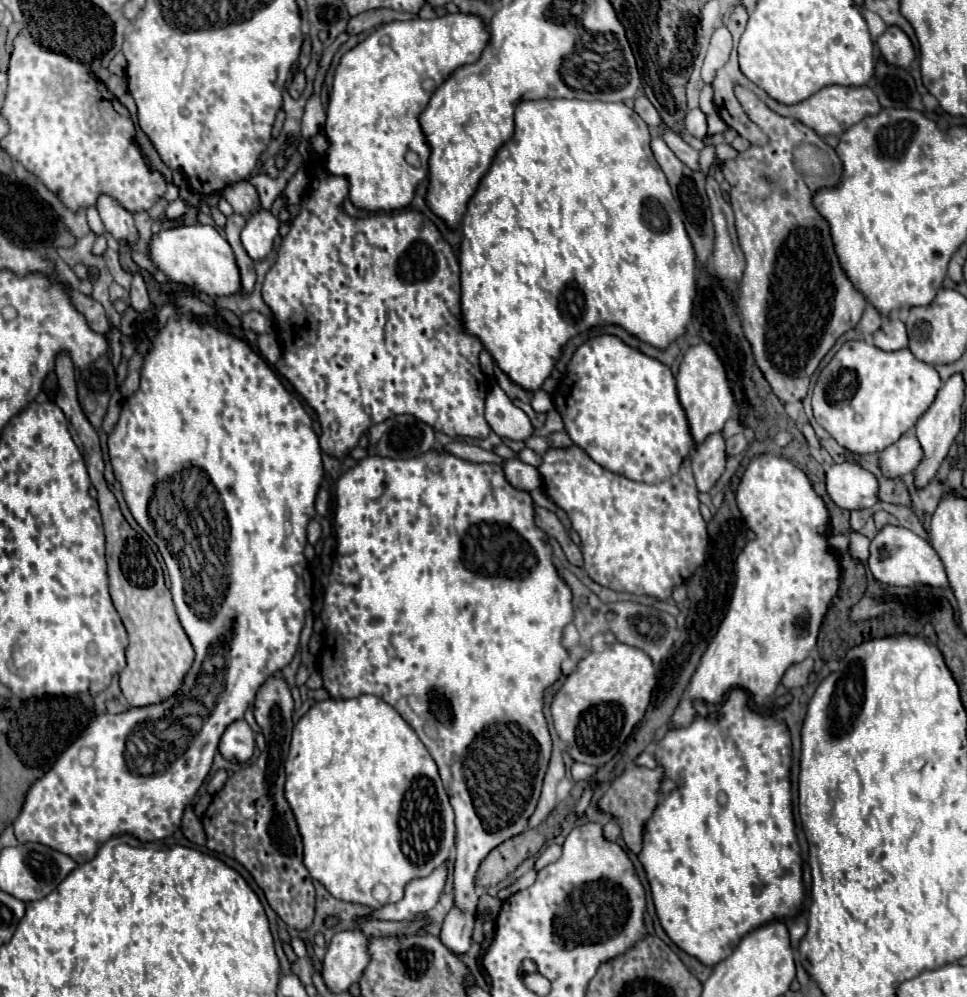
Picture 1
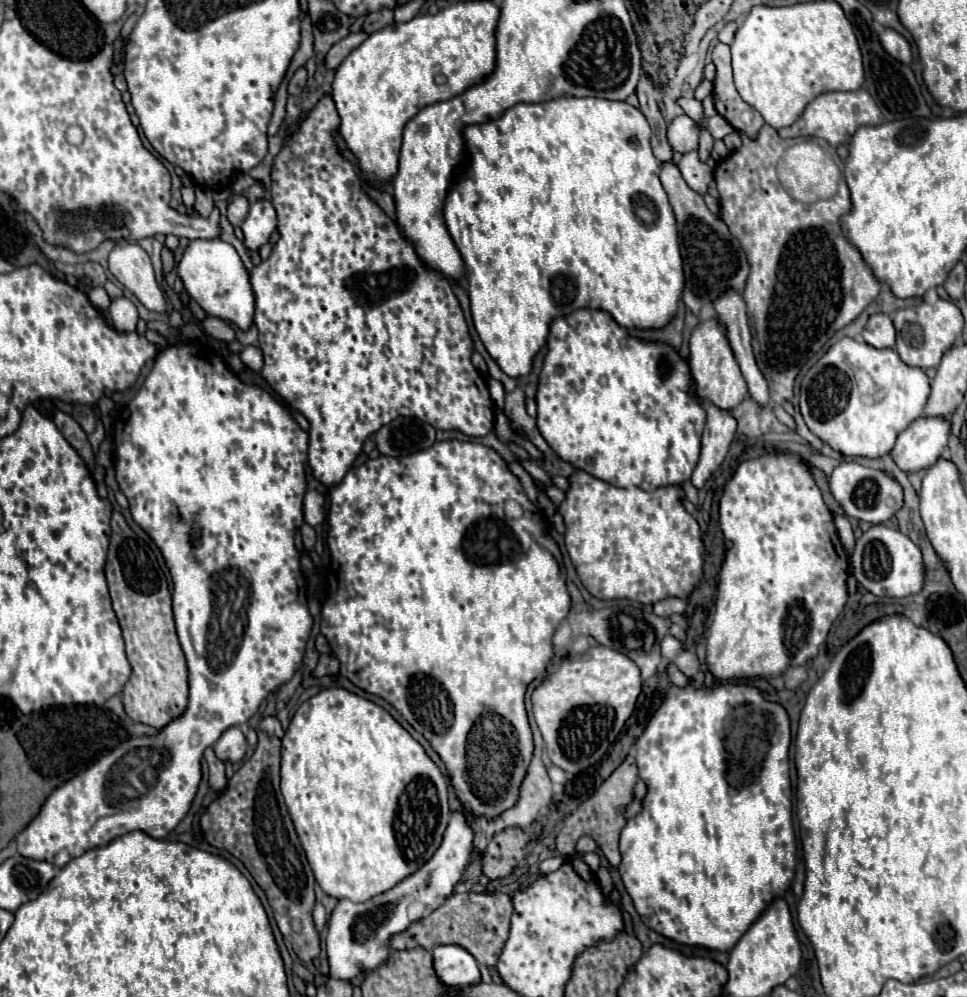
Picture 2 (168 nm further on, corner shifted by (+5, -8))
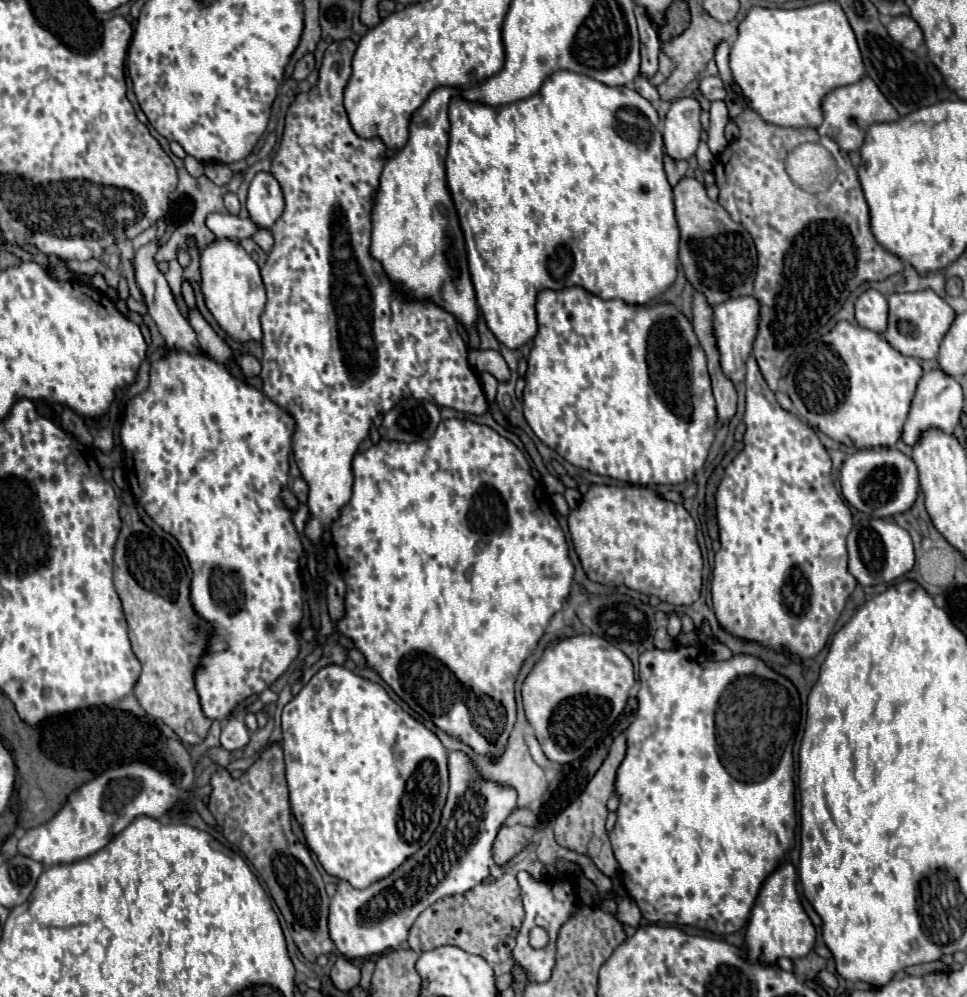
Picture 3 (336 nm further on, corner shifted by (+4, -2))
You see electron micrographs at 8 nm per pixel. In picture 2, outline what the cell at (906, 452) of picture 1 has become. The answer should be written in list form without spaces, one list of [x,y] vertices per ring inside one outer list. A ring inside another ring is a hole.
[[[919,416],[913,420],[895,442],[891,452],[897,466],[905,472],[917,472],[941,456],[951,436],[951,420],[941,416]]]

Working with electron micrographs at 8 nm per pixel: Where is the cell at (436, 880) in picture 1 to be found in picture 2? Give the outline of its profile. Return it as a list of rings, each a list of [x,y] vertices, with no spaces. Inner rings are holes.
[[[455,810],[443,834],[441,846],[437,848],[433,858],[429,858],[415,874],[407,876],[391,890],[377,894],[361,904],[341,898],[329,916],[325,938],[331,976],[351,980],[357,974],[375,970],[381,962],[385,962],[391,950],[389,948],[391,936],[407,930],[415,920],[429,916],[451,896],[455,886],[463,880],[463,874],[473,860],[473,840],[475,840],[473,826],[469,824],[463,812]]]

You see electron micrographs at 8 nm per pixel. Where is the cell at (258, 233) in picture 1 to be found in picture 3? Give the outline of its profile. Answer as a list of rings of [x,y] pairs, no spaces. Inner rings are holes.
[[[258,172],[248,188],[248,202],[246,202],[250,220],[258,228],[270,228],[284,210],[282,190],[276,178],[268,172]]]

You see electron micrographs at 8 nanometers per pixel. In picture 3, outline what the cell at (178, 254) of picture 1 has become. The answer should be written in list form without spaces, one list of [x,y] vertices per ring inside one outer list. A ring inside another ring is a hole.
[[[212,240],[200,252],[200,276],[200,290],[204,302],[214,314],[216,322],[222,326],[222,330],[226,330],[232,338],[240,342],[260,340],[260,314],[266,304],[266,292],[258,264],[250,258],[250,254],[234,240]]]

